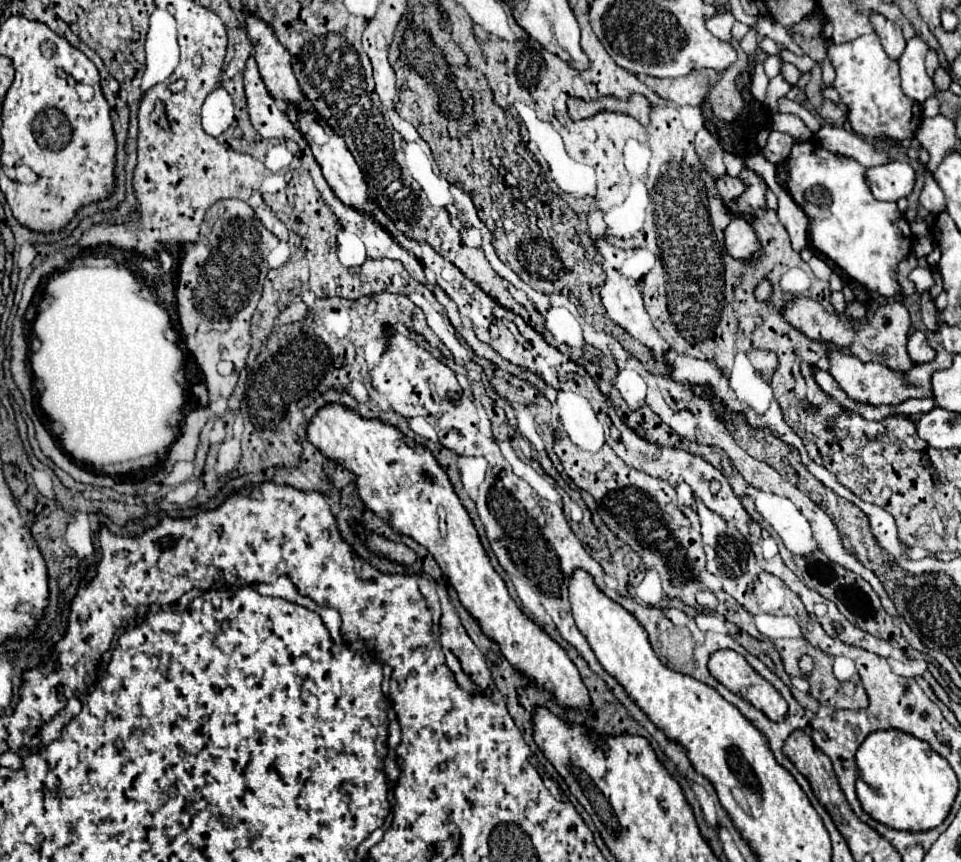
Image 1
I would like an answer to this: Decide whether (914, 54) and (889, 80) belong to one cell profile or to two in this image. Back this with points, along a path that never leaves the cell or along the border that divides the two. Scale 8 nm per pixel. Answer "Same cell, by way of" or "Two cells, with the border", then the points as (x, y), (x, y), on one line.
Two cells, with the border (898, 61), (900, 68), (901, 88), (903, 89), (903, 92), (909, 98), (912, 98), (913, 100), (916, 100), (917, 102), (921, 103)

